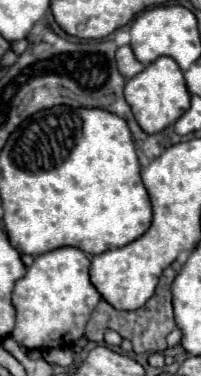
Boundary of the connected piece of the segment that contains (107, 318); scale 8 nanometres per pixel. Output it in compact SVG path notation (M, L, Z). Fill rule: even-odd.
M174 262L170 268L164 270L156 294L154 294L152 300L150 300L144 308L140 308L140 310L134 310L134 312L114 310L108 302L100 300L100 304L96 306L96 310L92 312L92 316L90 316L90 320L88 320L86 338L100 344L100 342L102 342L102 336L104 336L104 330L112 328L112 330L116 330L124 340L130 340L130 342L132 342L136 354L142 354L142 352L162 352L162 350L166 350L166 348L168 348L166 336L176 328L176 320L174 320L174 314L172 314L172 296L170 296L168 286L170 286L170 282L174 280L174 276L178 274L178 270L180 270L180 264L178 264L178 262Z

